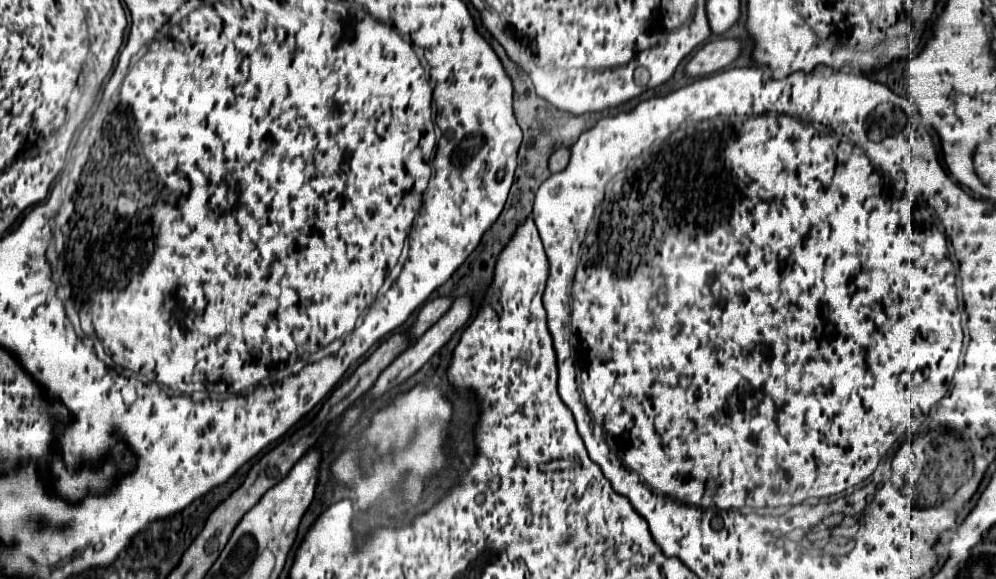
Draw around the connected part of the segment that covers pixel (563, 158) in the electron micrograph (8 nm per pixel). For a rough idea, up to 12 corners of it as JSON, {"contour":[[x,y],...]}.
{"contour":[[557,149],[549,159],[551,173],[563,171],[571,151]]}

